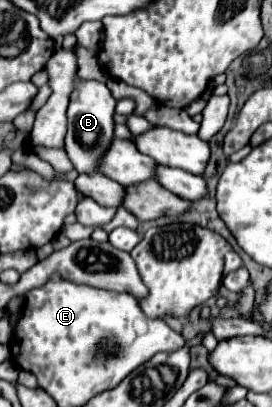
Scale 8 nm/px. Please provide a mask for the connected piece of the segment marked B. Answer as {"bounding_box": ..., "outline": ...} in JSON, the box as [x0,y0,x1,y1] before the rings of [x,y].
{"bounding_box":[64,79,116,173],"outline":[[[76,79],[74,91],[70,95],[68,105],[68,133],[64,139],[64,149],[78,173],[94,173],[98,159],[102,157],[102,151],[110,145],[110,139],[114,135],[114,107],[116,99],[108,91],[108,87],[100,81],[88,81],[88,79]]]}

